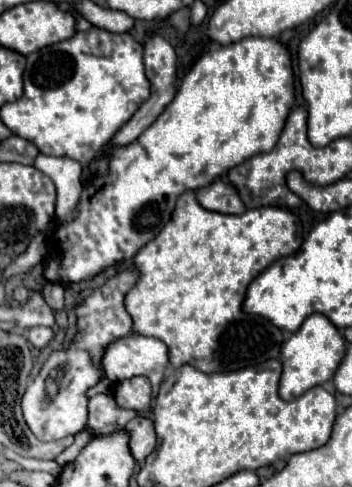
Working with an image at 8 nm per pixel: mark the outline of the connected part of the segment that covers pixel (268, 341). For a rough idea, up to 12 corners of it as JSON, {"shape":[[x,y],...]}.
{"shape":[[184,192],[126,310],[170,364],[280,358],[246,286],[302,244],[276,206],[220,214]]}

